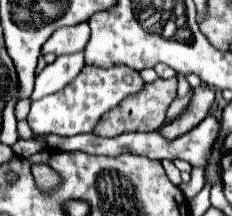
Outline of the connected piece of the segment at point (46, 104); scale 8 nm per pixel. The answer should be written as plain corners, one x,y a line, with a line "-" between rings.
116,64
110,68
84,66
80,74
66,88
32,102
28,124
36,134
74,136
82,132
94,132
96,124
102,120
104,114
114,110
124,98
138,94
142,88
144,88
144,80
140,72
130,66
124,64

